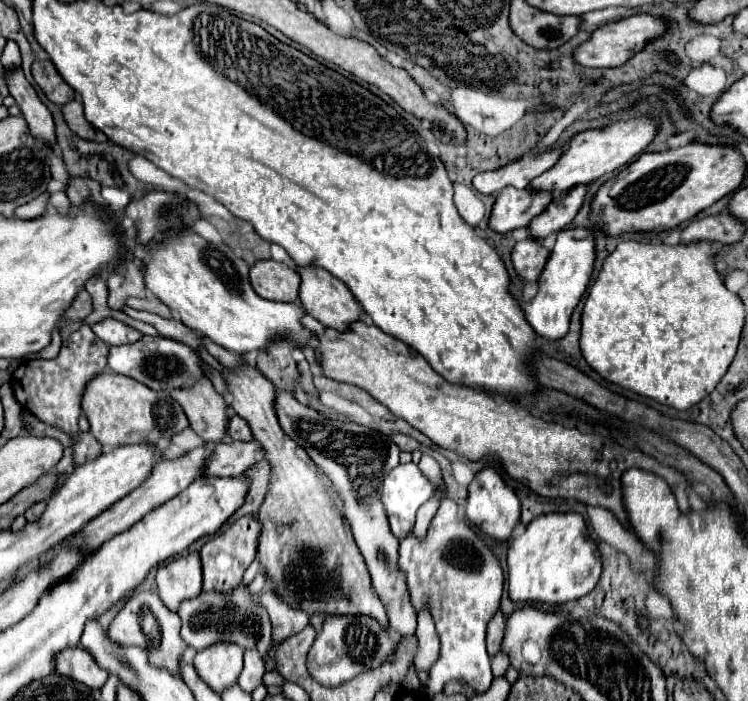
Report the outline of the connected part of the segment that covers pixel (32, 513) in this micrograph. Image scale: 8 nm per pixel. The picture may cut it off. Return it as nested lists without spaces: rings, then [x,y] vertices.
[[[39,501],[39,503],[35,503],[31,509],[27,509],[27,511],[25,511],[25,517],[27,517],[27,521],[31,521],[31,523],[39,521],[39,519],[41,519],[41,515],[45,513],[45,509],[47,509],[47,503],[45,503],[45,501]]]

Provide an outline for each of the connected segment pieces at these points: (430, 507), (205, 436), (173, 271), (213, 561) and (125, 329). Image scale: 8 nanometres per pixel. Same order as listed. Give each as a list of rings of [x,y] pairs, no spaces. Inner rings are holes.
[[[435,491],[435,499],[429,499],[419,511],[417,511],[417,523],[415,523],[415,529],[413,529],[413,535],[417,539],[425,539],[427,535],[427,529],[429,529],[429,523],[433,519],[433,515],[437,513],[437,507],[439,507],[439,491]]]
[[[211,381],[199,383],[195,391],[171,391],[171,397],[183,407],[189,419],[189,427],[205,443],[219,443],[227,439],[229,405],[213,389]]]
[[[183,231],[149,247],[135,247],[135,259],[145,263],[145,285],[175,317],[233,353],[253,355],[265,351],[275,339],[289,339],[305,347],[313,337],[301,321],[305,307],[259,297],[249,283],[249,265],[225,243],[211,245],[197,233]]]
[[[245,515],[237,519],[231,527],[225,531],[213,535],[203,547],[201,547],[201,563],[203,563],[203,589],[219,589],[219,591],[231,591],[231,587],[239,585],[245,569],[251,565],[251,561],[257,555],[257,545],[259,545],[259,533],[261,533],[261,523],[255,515]]]
[[[107,317],[99,323],[95,323],[91,327],[95,331],[95,335],[99,339],[103,339],[107,345],[125,345],[125,343],[135,343],[143,337],[143,333],[139,333],[137,329],[113,319],[113,317]]]

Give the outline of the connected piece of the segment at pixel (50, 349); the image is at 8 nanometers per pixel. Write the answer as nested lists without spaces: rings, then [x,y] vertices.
[[[54,329],[53,333],[51,334],[51,337],[52,337],[52,341],[47,347],[45,347],[39,353],[29,354],[29,355],[25,356],[25,358],[27,360],[42,359],[42,358],[43,359],[55,358],[58,355],[59,350],[60,350],[61,336],[60,336],[58,330]]]

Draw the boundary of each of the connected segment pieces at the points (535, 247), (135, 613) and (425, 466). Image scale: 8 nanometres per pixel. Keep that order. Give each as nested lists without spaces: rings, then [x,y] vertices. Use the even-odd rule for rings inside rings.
[[[527,237],[515,245],[511,259],[515,271],[523,277],[523,281],[537,281],[545,267],[545,261],[549,259],[549,249],[543,247],[539,239]]]
[[[147,591],[129,597],[129,601],[123,605],[123,609],[117,613],[117,617],[109,627],[109,639],[121,647],[141,647],[147,653],[147,659],[153,667],[161,669],[171,667],[169,671],[173,671],[181,667],[183,653],[187,649],[187,645],[179,637],[179,629],[181,629],[179,615],[169,611],[157,593]]]
[[[423,455],[423,457],[421,457],[419,469],[435,483],[435,487],[439,487],[439,481],[441,481],[441,469],[439,469],[439,463],[437,463],[431,455]]]

